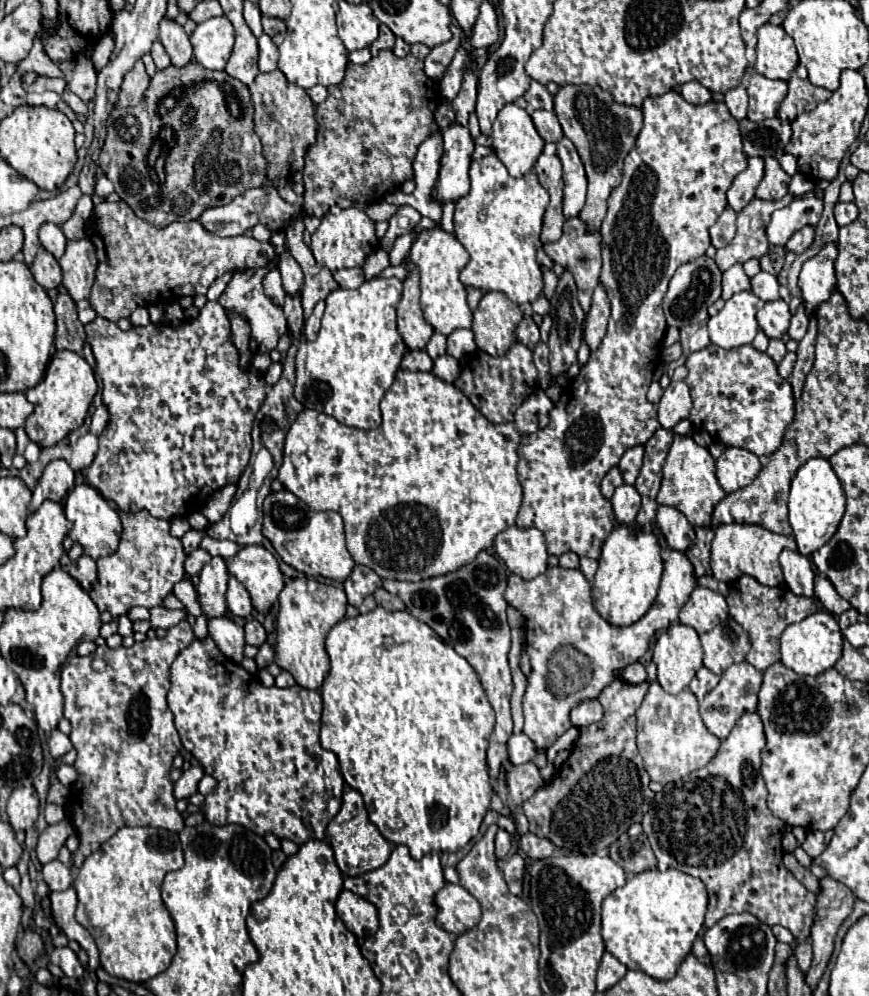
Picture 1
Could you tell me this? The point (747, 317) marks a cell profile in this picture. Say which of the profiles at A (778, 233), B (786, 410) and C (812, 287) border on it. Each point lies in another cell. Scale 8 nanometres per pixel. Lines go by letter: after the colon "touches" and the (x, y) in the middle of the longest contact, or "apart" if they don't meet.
A: apart
B: touches (731, 348)
C: apart

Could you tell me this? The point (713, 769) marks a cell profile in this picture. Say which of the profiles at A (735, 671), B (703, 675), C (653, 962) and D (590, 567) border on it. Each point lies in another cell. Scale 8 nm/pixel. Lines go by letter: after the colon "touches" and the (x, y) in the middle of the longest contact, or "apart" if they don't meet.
A: touches (735, 723)
B: apart
C: touches (693, 877)
D: apart

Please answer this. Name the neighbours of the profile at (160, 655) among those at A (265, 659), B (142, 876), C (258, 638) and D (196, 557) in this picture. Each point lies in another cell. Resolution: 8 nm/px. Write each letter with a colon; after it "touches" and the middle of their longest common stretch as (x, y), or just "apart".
A: apart
B: touches (117, 831)
C: apart
D: apart

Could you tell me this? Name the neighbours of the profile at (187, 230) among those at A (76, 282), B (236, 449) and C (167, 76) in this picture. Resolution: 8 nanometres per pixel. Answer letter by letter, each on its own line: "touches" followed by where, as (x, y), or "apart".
A: touches (97, 264)
B: touches (107, 318)
C: touches (149, 221)

